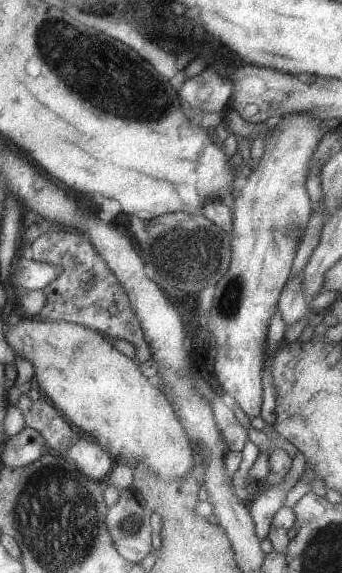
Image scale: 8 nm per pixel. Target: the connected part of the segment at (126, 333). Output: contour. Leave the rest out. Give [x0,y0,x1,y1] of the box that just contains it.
[28,231,153,364]

